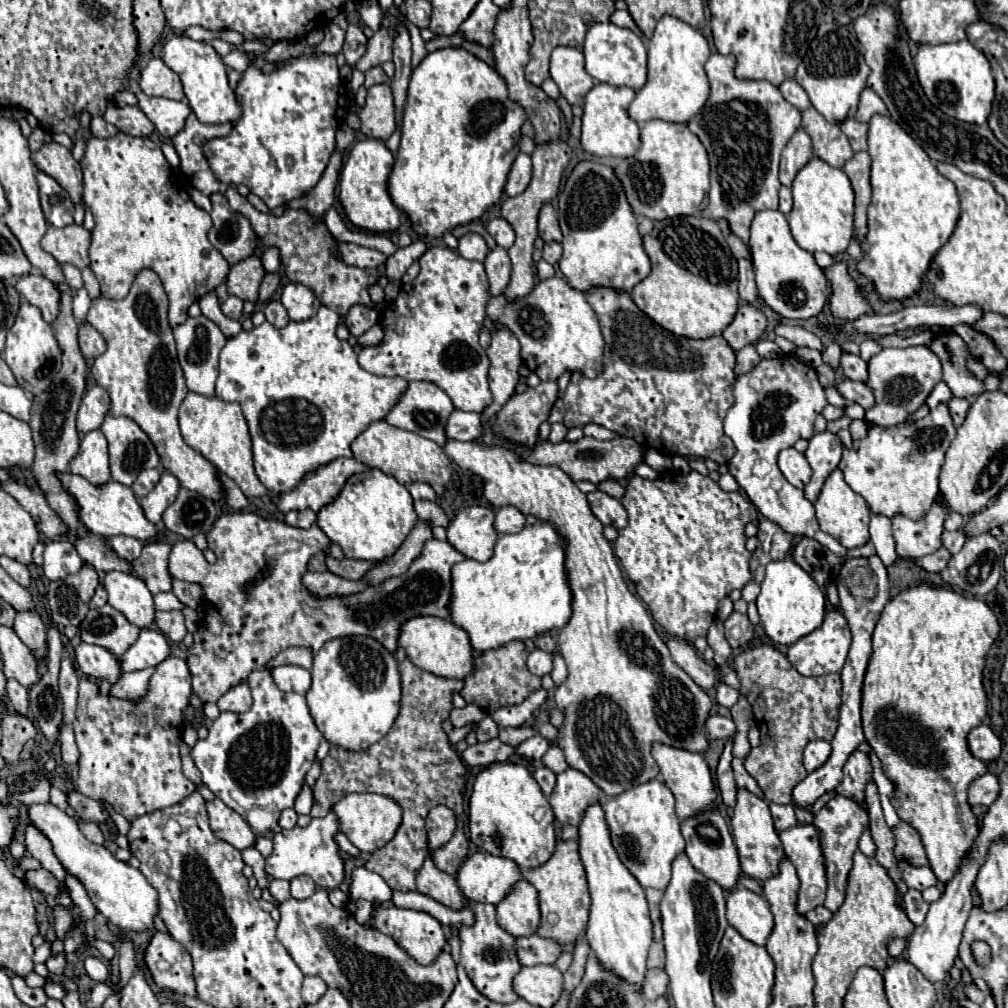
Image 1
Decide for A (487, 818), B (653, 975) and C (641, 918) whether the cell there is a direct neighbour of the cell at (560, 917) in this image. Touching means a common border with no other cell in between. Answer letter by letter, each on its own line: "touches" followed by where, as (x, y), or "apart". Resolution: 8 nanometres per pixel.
A: touches (546, 860)
B: apart
C: touches (587, 886)

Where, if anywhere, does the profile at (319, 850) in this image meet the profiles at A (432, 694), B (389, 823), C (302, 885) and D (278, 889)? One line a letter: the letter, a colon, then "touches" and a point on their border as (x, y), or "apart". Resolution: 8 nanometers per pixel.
A: touches (322, 816)
B: touches (337, 818)
C: touches (308, 875)
D: touches (282, 879)

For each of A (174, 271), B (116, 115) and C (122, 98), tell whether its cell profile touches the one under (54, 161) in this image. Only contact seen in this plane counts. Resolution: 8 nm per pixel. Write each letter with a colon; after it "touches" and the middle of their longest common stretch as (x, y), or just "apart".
A: touches (82, 180)
B: apart
C: apart

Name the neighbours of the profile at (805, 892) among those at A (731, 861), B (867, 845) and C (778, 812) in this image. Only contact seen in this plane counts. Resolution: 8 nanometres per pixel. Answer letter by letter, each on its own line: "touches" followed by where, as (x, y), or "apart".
A: apart
B: apart
C: touches (788, 828)

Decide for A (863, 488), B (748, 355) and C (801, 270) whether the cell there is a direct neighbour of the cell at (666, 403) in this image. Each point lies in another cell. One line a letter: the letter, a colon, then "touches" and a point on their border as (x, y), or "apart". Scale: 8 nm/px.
A: apart
B: touches (735, 364)
C: apart

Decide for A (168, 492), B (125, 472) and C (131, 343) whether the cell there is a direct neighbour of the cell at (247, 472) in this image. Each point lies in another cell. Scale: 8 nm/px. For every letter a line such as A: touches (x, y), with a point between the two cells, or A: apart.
A: apart
B: apart
C: touches (183, 437)

